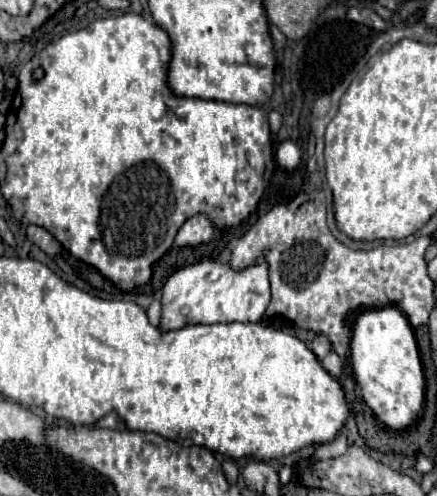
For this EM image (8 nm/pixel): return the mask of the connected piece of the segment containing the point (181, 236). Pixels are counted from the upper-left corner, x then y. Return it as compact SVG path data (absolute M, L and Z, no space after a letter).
M195 215L191 219L187 219L183 223L183 227L179 229L177 237L175 237L175 245L183 247L183 245L201 245L207 243L215 237L219 229L215 227L215 223L207 217L207 215Z

